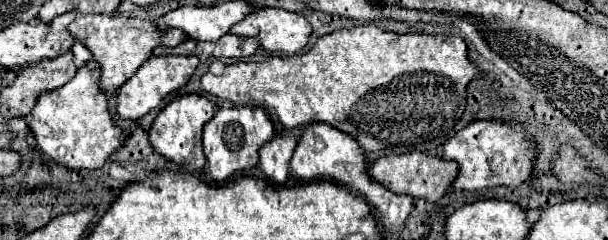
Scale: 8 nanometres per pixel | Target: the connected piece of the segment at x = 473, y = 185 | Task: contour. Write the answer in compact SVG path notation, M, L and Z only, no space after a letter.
M472 121L470 125L466 125L462 131L458 131L454 137L450 137L444 143L442 159L458 163L458 175L452 181L452 189L456 189L456 191L482 191L482 189L490 189L490 187L498 187L498 185L518 187L532 173L534 147L532 147L532 143L528 143L522 127L510 127L510 125L498 123L498 121Z

